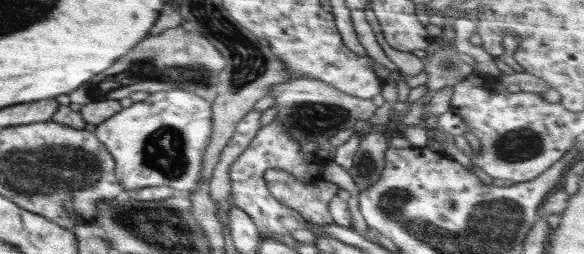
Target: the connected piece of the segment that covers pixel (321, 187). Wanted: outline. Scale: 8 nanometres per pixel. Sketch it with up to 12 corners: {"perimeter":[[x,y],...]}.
{"perimeter":[[284,169],[265,181],[276,200],[319,226],[334,222],[328,203],[339,195],[326,180],[302,183]]}

